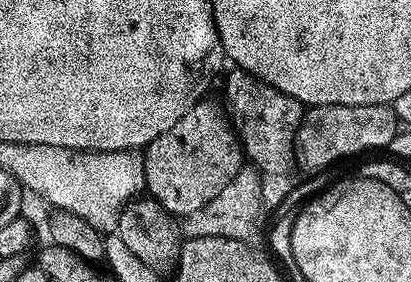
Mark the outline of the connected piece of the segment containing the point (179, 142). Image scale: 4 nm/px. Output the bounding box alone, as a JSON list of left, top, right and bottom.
[144,100,244,216]

